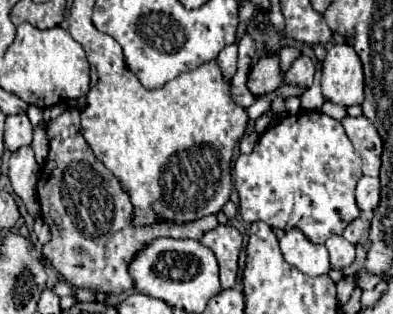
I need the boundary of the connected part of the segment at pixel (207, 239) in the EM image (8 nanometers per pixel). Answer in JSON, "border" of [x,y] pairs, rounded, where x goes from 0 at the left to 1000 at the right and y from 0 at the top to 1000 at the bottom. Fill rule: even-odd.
{"border":[[[555,717],[550,729],[519,742],[509,774],[534,787],[555,825],[565,920],[595,914],[601,876],[606,876],[606,812],[616,793],[611,736],[595,729],[590,717]]]}

